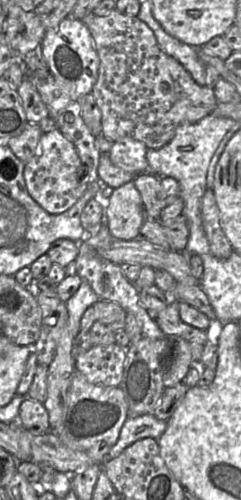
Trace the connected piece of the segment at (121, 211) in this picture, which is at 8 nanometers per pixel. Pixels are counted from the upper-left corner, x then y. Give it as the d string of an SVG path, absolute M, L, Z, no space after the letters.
M133 181L114 188L109 199L103 198L101 187L94 198L104 208L113 237L122 240L136 239L145 220L145 211L141 194Z

